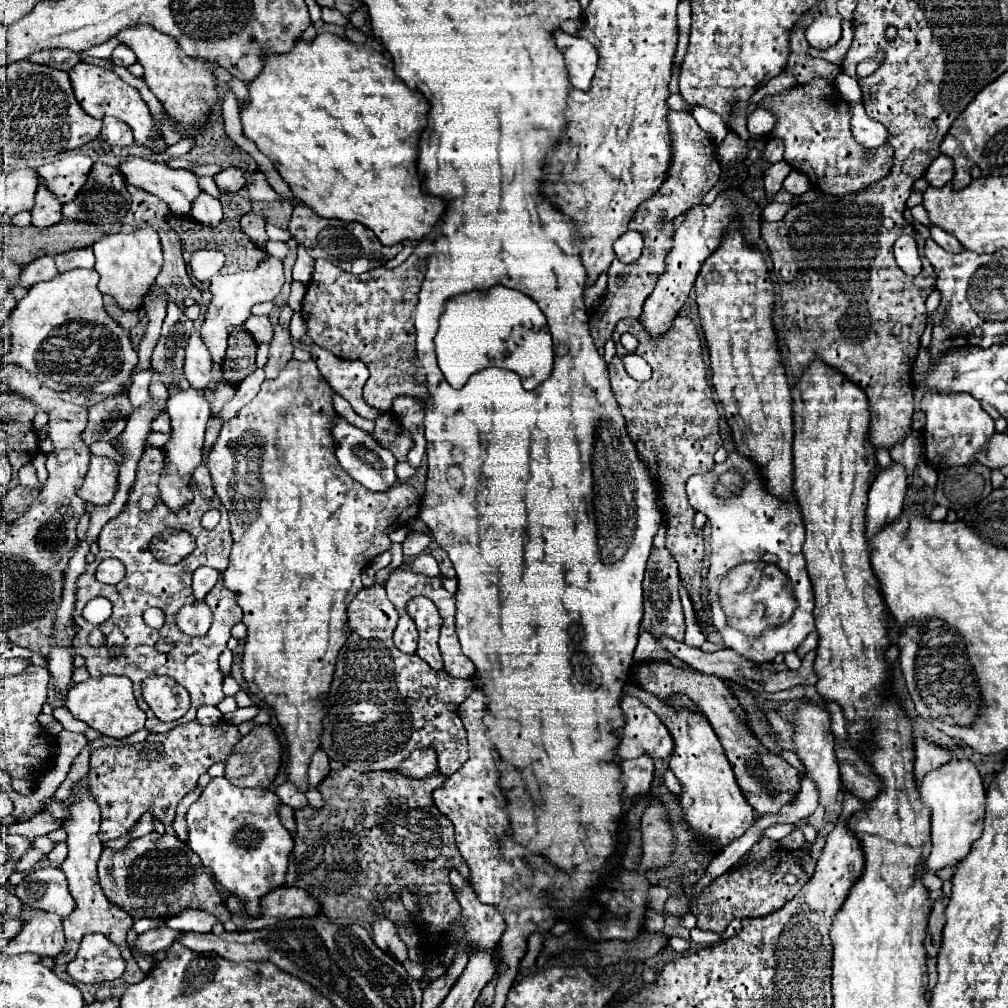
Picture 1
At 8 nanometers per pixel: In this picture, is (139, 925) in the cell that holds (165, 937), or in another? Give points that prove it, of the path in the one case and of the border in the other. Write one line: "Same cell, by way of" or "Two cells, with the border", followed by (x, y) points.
Two cells, with the border (139, 935), (144, 934), (144, 932), (148, 932), (148, 930), (161, 928), (162, 926), (166, 925)

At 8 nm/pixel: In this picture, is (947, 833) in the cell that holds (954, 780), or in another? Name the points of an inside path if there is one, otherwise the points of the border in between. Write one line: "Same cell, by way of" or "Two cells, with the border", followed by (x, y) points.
Same cell, by way of (952, 807)

